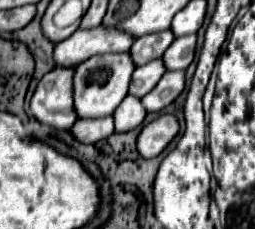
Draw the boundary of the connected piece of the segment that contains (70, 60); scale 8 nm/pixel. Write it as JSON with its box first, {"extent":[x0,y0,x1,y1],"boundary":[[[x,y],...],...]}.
{"extent":[54,27,134,67],"boundary":[[[108,27],[96,29],[78,29],[68,39],[56,43],[54,47],[54,65],[56,67],[76,67],[82,61],[94,55],[106,53],[126,53],[134,39],[130,35],[122,35],[124,31],[108,31]]]}

